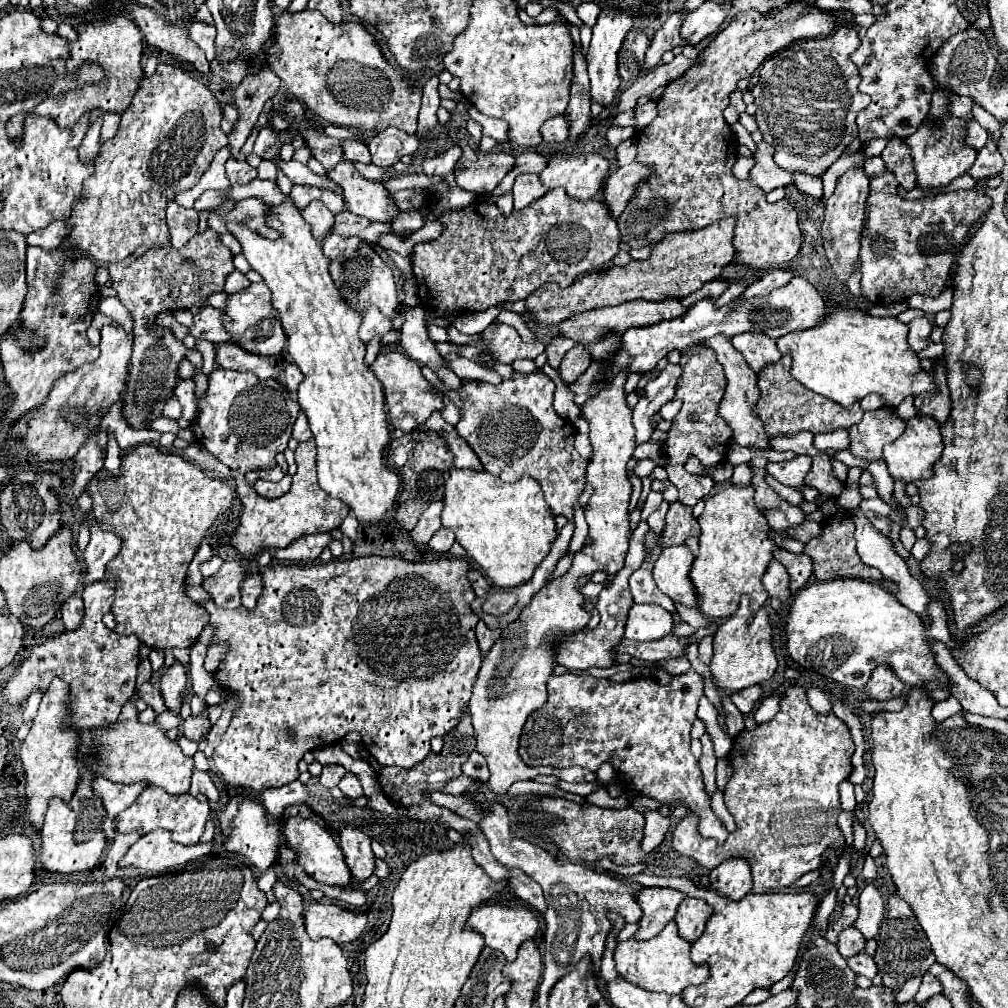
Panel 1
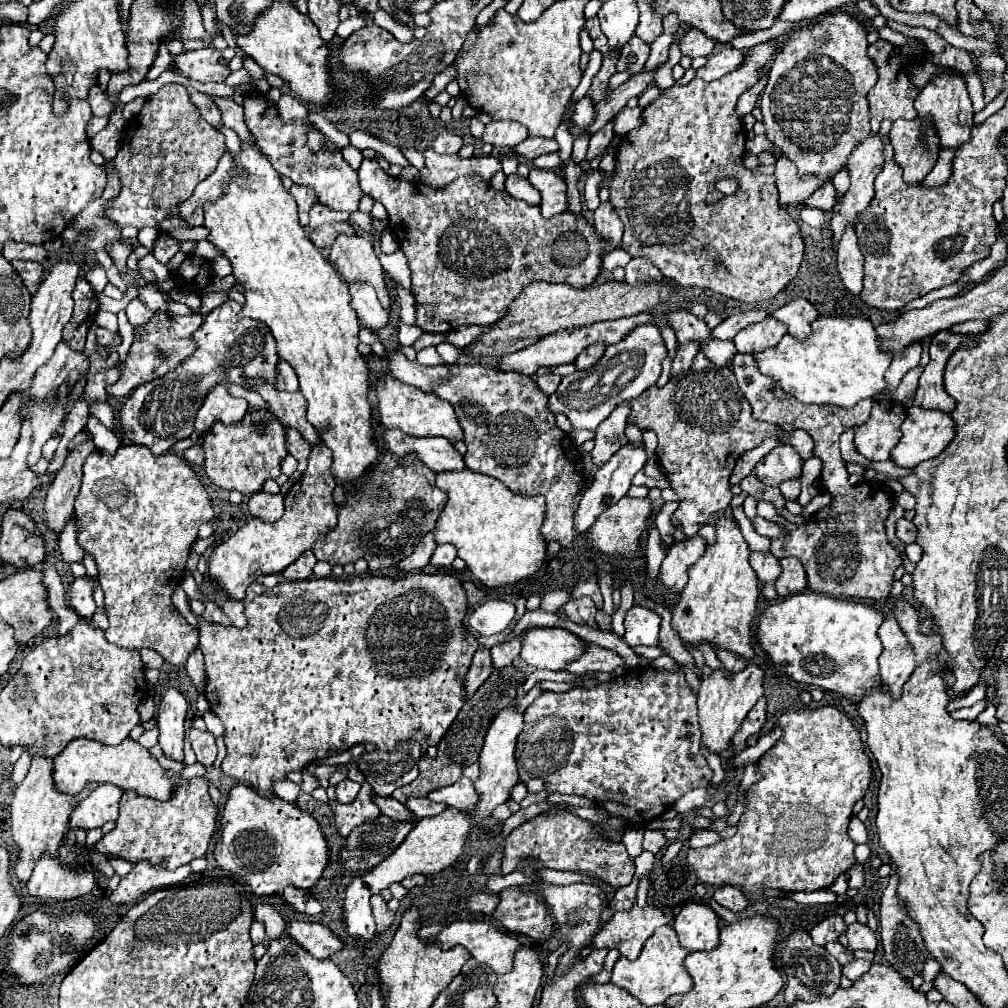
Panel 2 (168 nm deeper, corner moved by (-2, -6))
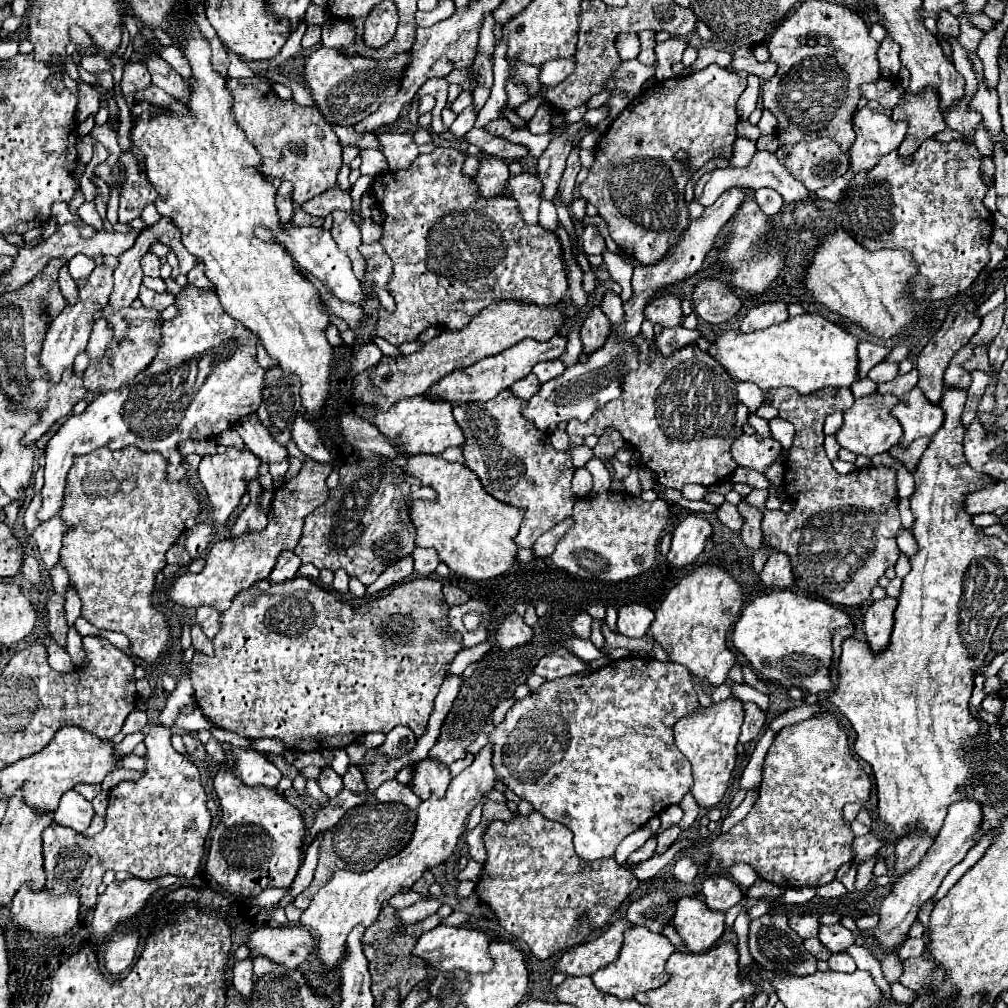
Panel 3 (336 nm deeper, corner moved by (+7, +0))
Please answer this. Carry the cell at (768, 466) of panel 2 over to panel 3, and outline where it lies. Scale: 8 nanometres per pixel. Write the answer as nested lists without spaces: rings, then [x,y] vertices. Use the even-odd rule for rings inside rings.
[[[741,435],[735,443],[733,443],[733,459],[747,469],[753,471],[767,471],[769,465],[773,465],[779,455],[781,455],[781,443],[775,441],[773,437],[765,439],[759,435]]]

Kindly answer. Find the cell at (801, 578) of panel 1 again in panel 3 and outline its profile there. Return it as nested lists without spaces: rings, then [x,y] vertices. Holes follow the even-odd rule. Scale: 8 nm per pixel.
[[[781,551],[771,553],[771,557],[767,559],[767,563],[765,563],[759,577],[767,587],[789,589],[793,585],[793,573],[791,573],[789,557],[785,553],[781,553]]]

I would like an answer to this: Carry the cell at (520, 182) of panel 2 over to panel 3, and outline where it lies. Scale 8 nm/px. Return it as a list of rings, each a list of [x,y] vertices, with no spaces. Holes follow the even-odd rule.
[[[483,157],[479,165],[479,173],[473,179],[477,183],[477,191],[483,197],[495,197],[505,191],[509,179],[509,167],[503,159]]]

